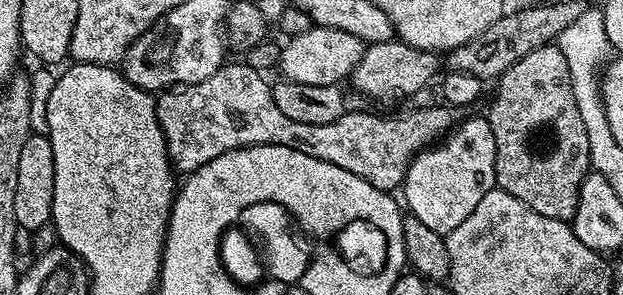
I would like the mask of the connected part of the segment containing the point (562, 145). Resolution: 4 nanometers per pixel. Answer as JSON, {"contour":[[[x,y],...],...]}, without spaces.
{"contour":[[[555,44],[537,48],[509,67],[497,79],[496,86],[499,87],[495,90],[491,111],[485,114],[493,128],[495,141],[496,187],[517,196],[521,204],[529,204],[529,208],[533,208],[533,212],[541,212],[541,216],[553,216],[553,220],[570,222],[577,212],[581,184],[591,170],[591,156],[589,135],[585,132],[577,100],[573,98],[573,84],[565,56]]]}

